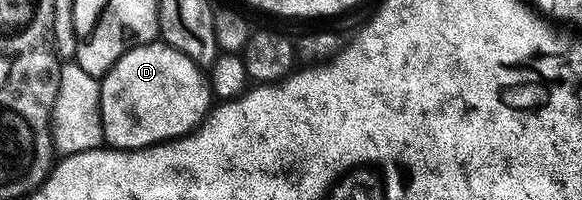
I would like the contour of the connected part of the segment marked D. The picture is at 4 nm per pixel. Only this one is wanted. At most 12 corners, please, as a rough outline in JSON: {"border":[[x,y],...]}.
{"border":[[161,41],[100,79],[119,151],[181,139],[211,106],[207,72]]}

